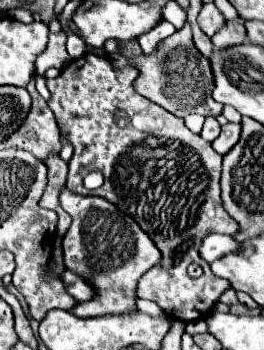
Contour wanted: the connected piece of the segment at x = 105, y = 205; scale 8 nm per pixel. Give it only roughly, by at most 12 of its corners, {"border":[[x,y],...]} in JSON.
{"border":[[59,196],[73,218],[65,268],[95,296],[79,318],[137,312],[161,262],[141,226],[97,196]]}

